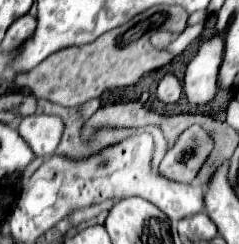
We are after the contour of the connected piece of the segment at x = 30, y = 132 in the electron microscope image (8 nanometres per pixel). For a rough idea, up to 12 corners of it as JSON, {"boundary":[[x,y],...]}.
{"boundary":[[57,116],[21,118],[17,130],[37,158],[55,152],[63,122]]}

